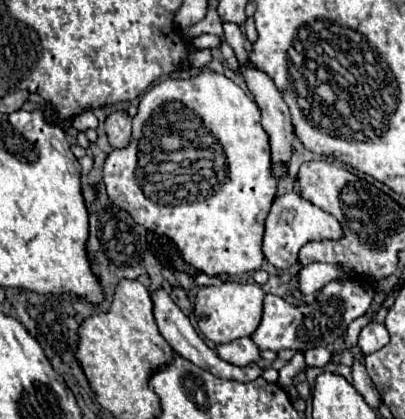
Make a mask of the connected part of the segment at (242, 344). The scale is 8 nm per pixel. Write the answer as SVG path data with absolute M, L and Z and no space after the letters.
M242 337L242 339L236 339L232 343L218 345L216 349L224 361L228 361L236 367L246 367L250 363L260 361L260 349L256 347L256 343L250 337Z

